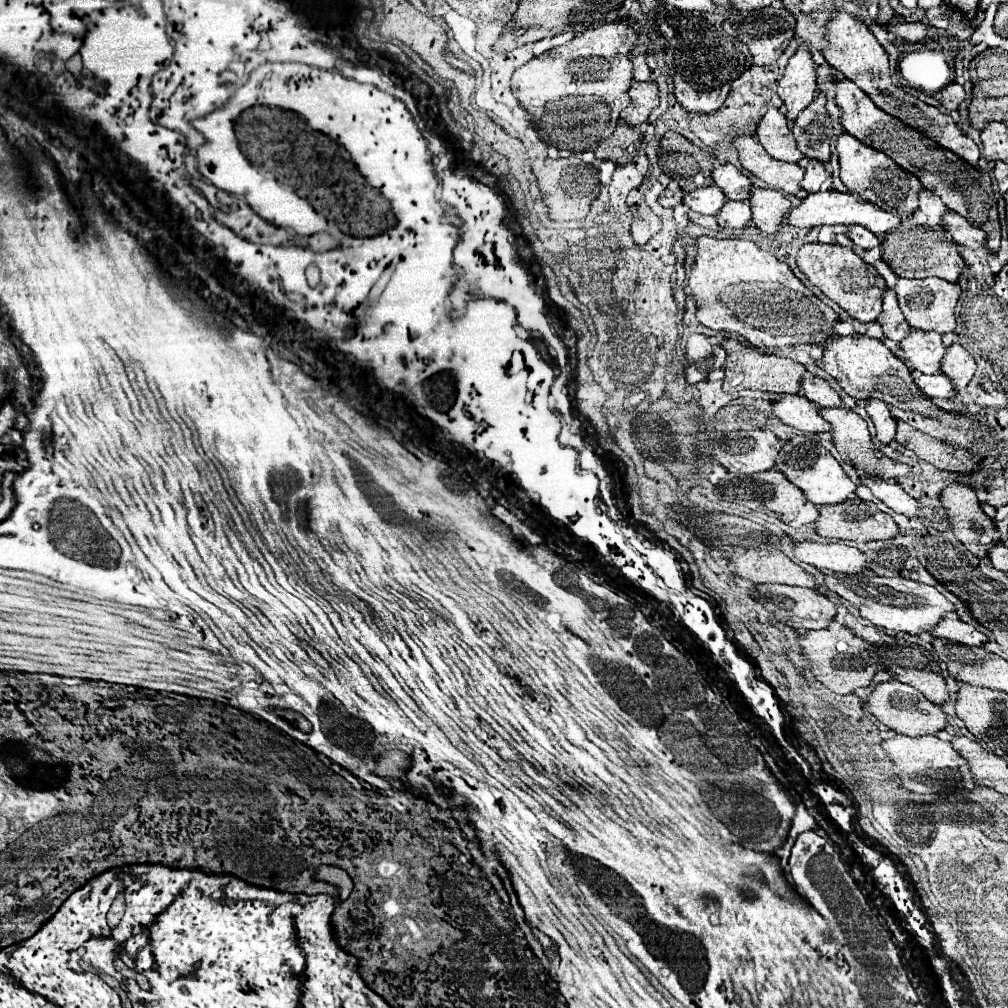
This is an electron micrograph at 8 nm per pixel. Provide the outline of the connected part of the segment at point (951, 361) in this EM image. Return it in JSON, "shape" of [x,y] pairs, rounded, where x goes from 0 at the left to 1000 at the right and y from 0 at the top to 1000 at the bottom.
{"shape":[[[946,340],[940,344],[940,350],[937,352],[935,370],[944,376],[948,388],[954,388],[968,370],[968,358],[952,340]]]}

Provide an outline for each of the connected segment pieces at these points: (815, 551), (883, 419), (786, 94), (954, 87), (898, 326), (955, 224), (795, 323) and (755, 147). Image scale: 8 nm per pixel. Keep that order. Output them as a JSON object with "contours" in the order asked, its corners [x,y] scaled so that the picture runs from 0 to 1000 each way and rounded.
{"contours":[[[[794,539],[788,545],[788,551],[802,561],[812,563],[813,566],[829,566],[829,568],[849,568],[859,570],[863,564],[859,561],[859,549],[837,541],[837,539]]],[[[861,394],[859,396],[859,410],[863,412],[865,420],[869,422],[869,434],[875,439],[883,439],[889,430],[889,418],[885,416],[881,402],[877,402],[877,398],[873,398],[873,396]]],[[[794,45],[794,49],[784,57],[778,74],[772,82],[772,94],[778,100],[782,112],[780,116],[788,120],[810,94],[812,94],[812,82],[810,82],[810,68],[808,59],[802,45]]],[[[942,82],[935,90],[935,104],[938,108],[950,108],[956,98],[958,98],[958,90],[956,90],[956,86],[952,82]]],[[[879,289],[875,295],[875,313],[871,318],[879,330],[881,336],[885,338],[895,338],[901,330],[903,330],[903,322],[897,316],[891,299],[889,299],[889,291],[887,289]]],[[[940,209],[937,213],[937,225],[938,225],[938,229],[942,229],[942,233],[948,241],[954,241],[962,247],[970,247],[970,245],[978,243],[978,231],[972,225],[962,223],[956,215],[952,215],[944,209]]],[[[694,235],[690,239],[690,263],[683,275],[683,283],[687,285],[692,318],[708,328],[726,328],[740,334],[746,342],[756,348],[772,348],[784,346],[788,342],[817,342],[823,334],[827,334],[827,322],[833,318],[833,313],[819,303],[813,295],[810,295],[778,261],[772,259],[762,249],[752,247],[746,239],[738,237],[708,237]]],[[[732,136],[730,146],[734,150],[734,160],[738,168],[744,170],[748,176],[756,178],[766,188],[780,193],[790,193],[796,189],[794,180],[798,176],[798,168],[794,164],[762,156],[760,148],[748,136]]]]}

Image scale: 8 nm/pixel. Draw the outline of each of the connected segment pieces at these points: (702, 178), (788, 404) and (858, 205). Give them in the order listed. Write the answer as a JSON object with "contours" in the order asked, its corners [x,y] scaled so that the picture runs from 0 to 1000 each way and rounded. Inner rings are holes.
{"contours":[[[[663,130],[653,148],[655,166],[661,174],[675,182],[679,189],[706,184],[706,168],[710,156],[690,146],[671,130]],[[671,170],[671,172],[669,172]]],[[[774,392],[768,398],[768,412],[794,428],[804,430],[823,430],[821,418],[815,416],[813,404],[800,396],[798,392]]],[[[812,189],[812,191],[804,191],[796,197],[796,201],[792,205],[788,205],[782,213],[782,221],[790,223],[790,225],[810,225],[810,223],[855,223],[859,227],[863,227],[869,233],[881,231],[883,227],[887,227],[893,221],[893,215],[889,215],[887,211],[875,209],[863,201],[851,199],[847,193],[843,191],[831,191],[831,189]]]]}

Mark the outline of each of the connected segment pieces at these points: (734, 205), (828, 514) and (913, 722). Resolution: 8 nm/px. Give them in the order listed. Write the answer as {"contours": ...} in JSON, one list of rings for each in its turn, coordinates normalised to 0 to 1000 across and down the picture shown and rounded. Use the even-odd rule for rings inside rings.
{"contours":[[[[722,199],[722,203],[718,203],[710,217],[716,225],[738,227],[746,221],[746,205],[742,199]]],[[[849,493],[837,499],[829,499],[829,501],[813,501],[813,513],[810,515],[810,527],[812,531],[821,533],[821,535],[841,535],[841,537],[857,539],[857,537],[885,535],[887,531],[893,529],[893,523],[881,509],[867,503],[865,497],[855,497]]],[[[889,674],[877,676],[865,684],[865,688],[861,691],[861,703],[879,721],[887,723],[893,729],[903,729],[903,731],[929,729],[940,717],[940,709],[931,699],[921,695],[909,682],[899,680],[895,676],[889,676]]]]}

